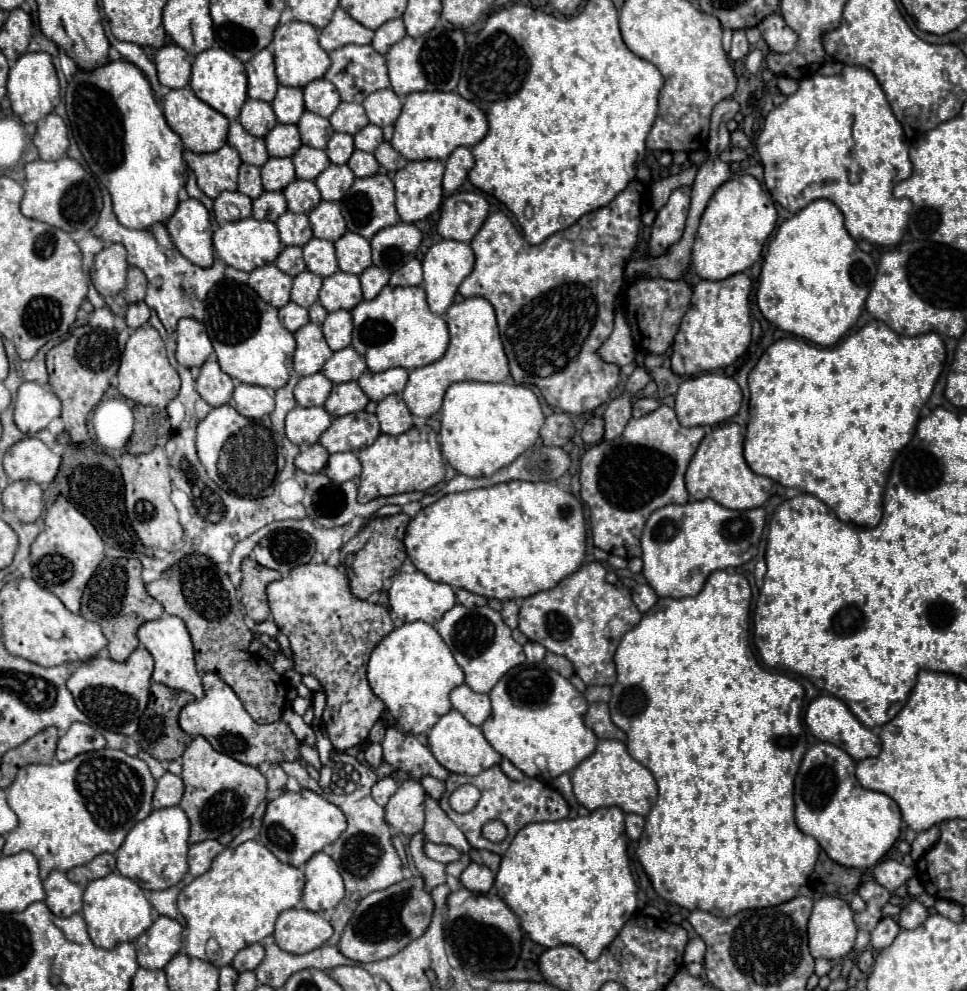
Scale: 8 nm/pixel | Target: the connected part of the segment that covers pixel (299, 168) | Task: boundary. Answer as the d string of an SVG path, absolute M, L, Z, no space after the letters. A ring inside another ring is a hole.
M302 145L298 149L298 153L292 157L292 161L296 167L296 177L310 179L310 181L314 181L330 165L330 159L324 149L314 149L314 147L306 147L306 145Z

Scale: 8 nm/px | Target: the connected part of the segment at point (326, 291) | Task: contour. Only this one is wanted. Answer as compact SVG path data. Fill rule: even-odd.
M338 271L324 279L322 291L320 291L320 303L326 311L338 311L338 309L352 309L362 301L362 287L360 279L352 273Z

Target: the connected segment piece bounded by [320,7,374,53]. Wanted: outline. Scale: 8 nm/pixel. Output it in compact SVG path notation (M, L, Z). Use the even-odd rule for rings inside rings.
M336 9L332 21L320 31L320 45L326 53L356 43L356 45L366 45L374 37L374 31L362 27L358 21L354 21L344 9Z

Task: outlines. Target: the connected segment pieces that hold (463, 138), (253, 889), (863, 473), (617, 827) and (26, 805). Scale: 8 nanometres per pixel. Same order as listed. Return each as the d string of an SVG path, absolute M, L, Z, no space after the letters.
M424 91L410 93L404 101L404 109L394 123L392 147L404 155L408 161L420 159L440 159L446 161L456 147L472 147L484 139L488 131L486 115L468 99L458 93Z
M244 841L234 849L224 849L212 861L210 871L180 891L178 909L186 919L186 953L204 959L204 945L214 937L222 953L218 967L230 965L238 951L274 933L274 923L282 911L306 909L300 899L302 889L304 873L278 861L262 843Z
M876 319L870 321L868 325L864 325L862 329L858 329L856 333L848 335L838 345L826 347L826 349L818 347L818 345L812 345L804 339L780 339L780 341L772 343L762 353L760 361L756 363L756 367L748 375L750 421L746 425L746 441L744 441L744 457L746 457L748 467L756 475L770 477L772 481L776 481L784 487L794 487L794 489L816 495L844 523L852 523L852 525L858 525L858 527L876 527L882 519L882 495L884 495L884 485L886 485L886 479L888 479L888 473L890 473L890 465L892 465L894 457L898 455L898 451L912 439L912 435L916 431L916 425L918 425L920 409L928 401L928 397L934 389L934 383L942 373L944 361L946 361L946 349L944 349L944 343L942 343L938 333L924 333L924 335L916 335L916 337L906 337L906 335L894 333L888 325L884 325L882 321L876 321Z
M600 807L586 817L530 823L516 833L502 857L494 883L498 897L520 917L522 931L534 943L572 945L594 961L638 909L626 843L624 813L618 807Z
M116 749L82 753L66 763L54 761L50 765L26 765L18 771L16 781L6 789L8 805L18 815L18 827L6 837L4 855L14 855L18 851L34 853L40 863L40 877L46 879L54 869L68 871L90 863L98 853L116 853L128 831L152 813L154 789L156 781L148 765L140 757Z

